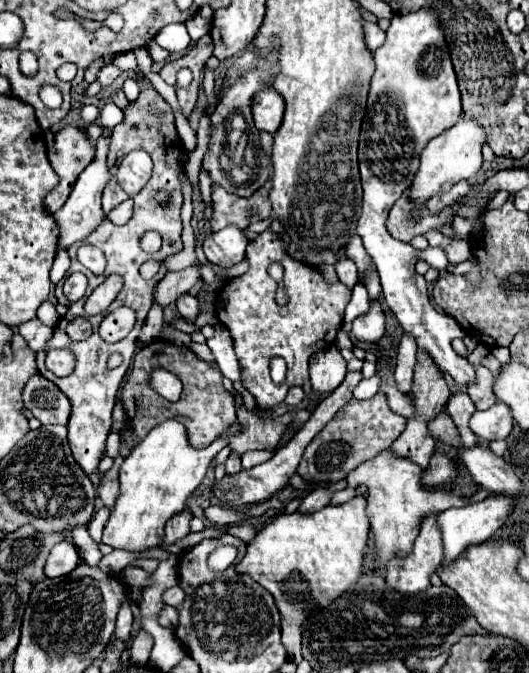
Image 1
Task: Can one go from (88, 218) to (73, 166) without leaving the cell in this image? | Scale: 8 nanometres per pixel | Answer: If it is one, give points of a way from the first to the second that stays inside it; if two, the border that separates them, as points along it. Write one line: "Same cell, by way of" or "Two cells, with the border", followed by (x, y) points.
Two cells, with the border (53, 215), (66, 204), (77, 178), (95, 159), (96, 143)

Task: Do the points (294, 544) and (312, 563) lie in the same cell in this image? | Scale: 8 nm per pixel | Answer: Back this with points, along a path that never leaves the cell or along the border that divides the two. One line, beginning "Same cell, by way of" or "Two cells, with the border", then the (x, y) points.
Same cell, by way of (304, 554)

